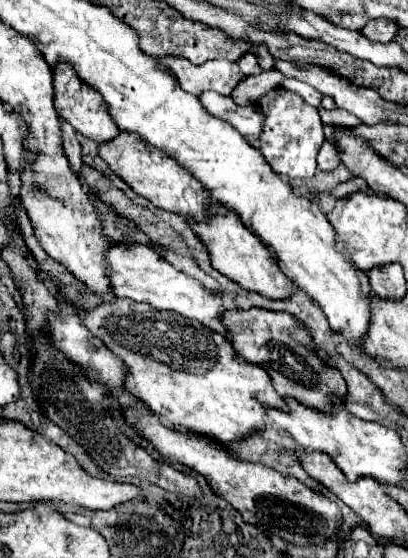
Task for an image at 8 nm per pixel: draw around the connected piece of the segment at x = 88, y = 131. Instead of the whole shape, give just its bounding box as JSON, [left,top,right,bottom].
[53,64,119,142]

